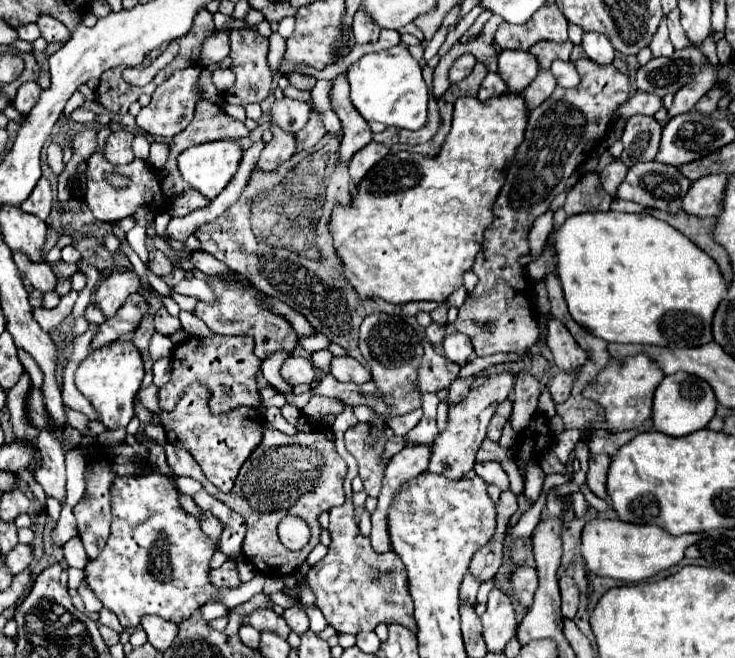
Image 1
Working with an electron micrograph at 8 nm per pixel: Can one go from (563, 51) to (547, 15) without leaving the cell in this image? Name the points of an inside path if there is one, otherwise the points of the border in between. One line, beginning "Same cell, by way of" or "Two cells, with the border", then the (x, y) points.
Two cells, with the border (529, 51), (529, 49), (531, 49), (533, 45), (536, 45), (538, 42), (541, 41), (552, 41), (562, 43), (566, 40), (569, 40)

